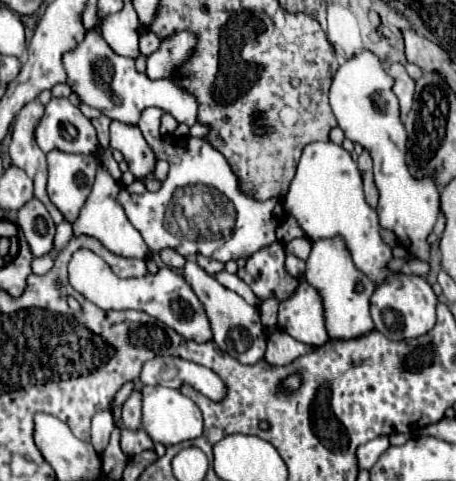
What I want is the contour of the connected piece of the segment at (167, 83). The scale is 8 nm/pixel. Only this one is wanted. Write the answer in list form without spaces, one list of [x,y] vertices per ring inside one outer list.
[[[87,32],[83,44],[79,48],[67,52],[63,56],[63,64],[67,70],[67,84],[71,90],[89,106],[101,110],[111,120],[125,122],[129,126],[137,126],[139,116],[149,106],[159,106],[165,112],[171,112],[171,116],[177,122],[183,122],[187,126],[193,126],[197,122],[197,110],[199,104],[193,94],[183,90],[175,80],[151,80],[145,72],[137,72],[135,60],[115,54],[107,42],[97,32]]]

